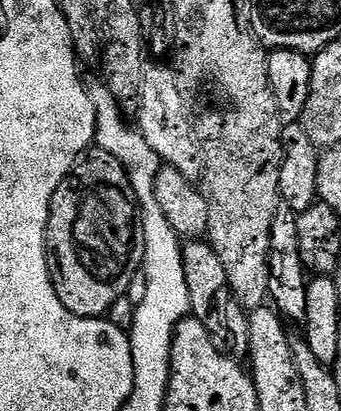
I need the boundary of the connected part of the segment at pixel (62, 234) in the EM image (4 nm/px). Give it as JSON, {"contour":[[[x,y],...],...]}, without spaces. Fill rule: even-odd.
{"contour":[[[92,147],[76,161],[71,173],[57,187],[51,200],[47,220],[47,266],[57,299],[69,312],[78,317],[106,318],[109,307],[117,299],[126,297],[133,275],[143,268],[145,235],[141,224],[141,210],[135,199],[125,167],[109,151]]]}

